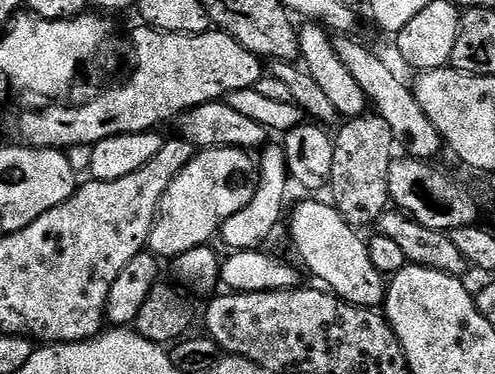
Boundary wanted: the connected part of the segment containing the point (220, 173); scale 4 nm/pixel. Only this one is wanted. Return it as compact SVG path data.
M205 148L196 151L195 156L173 178L169 190L159 200L159 215L151 227L147 248L156 258L174 258L185 254L185 250L201 248L212 243L223 223L237 210L245 210L255 193L254 187L235 188L235 183L246 172L254 173L256 161L252 153L242 148Z

